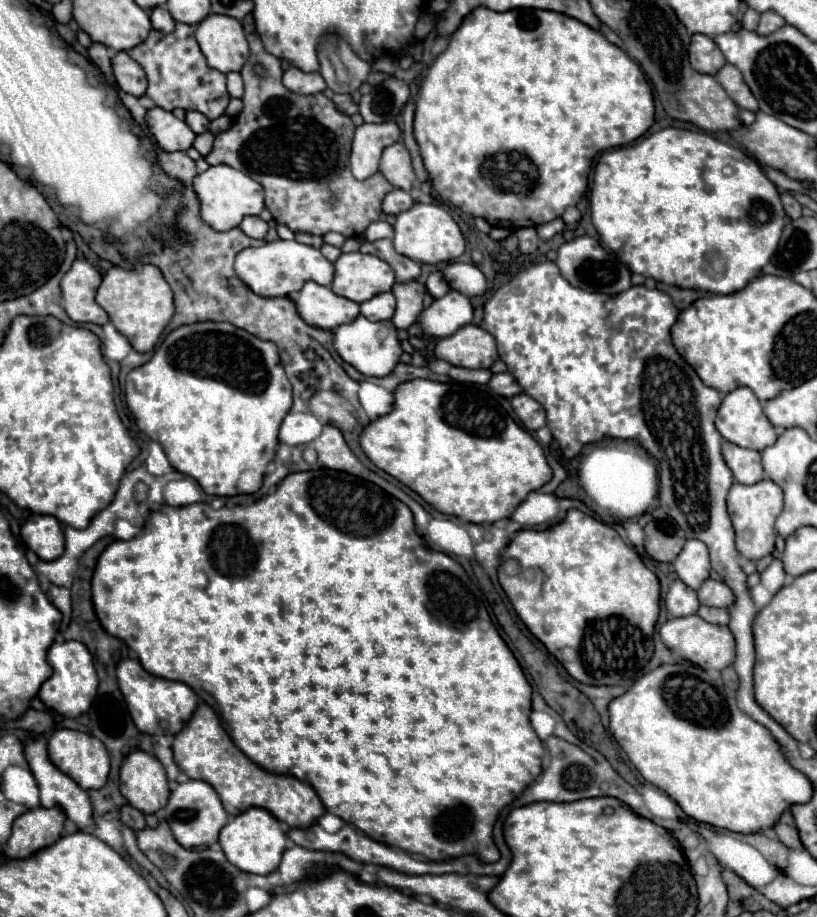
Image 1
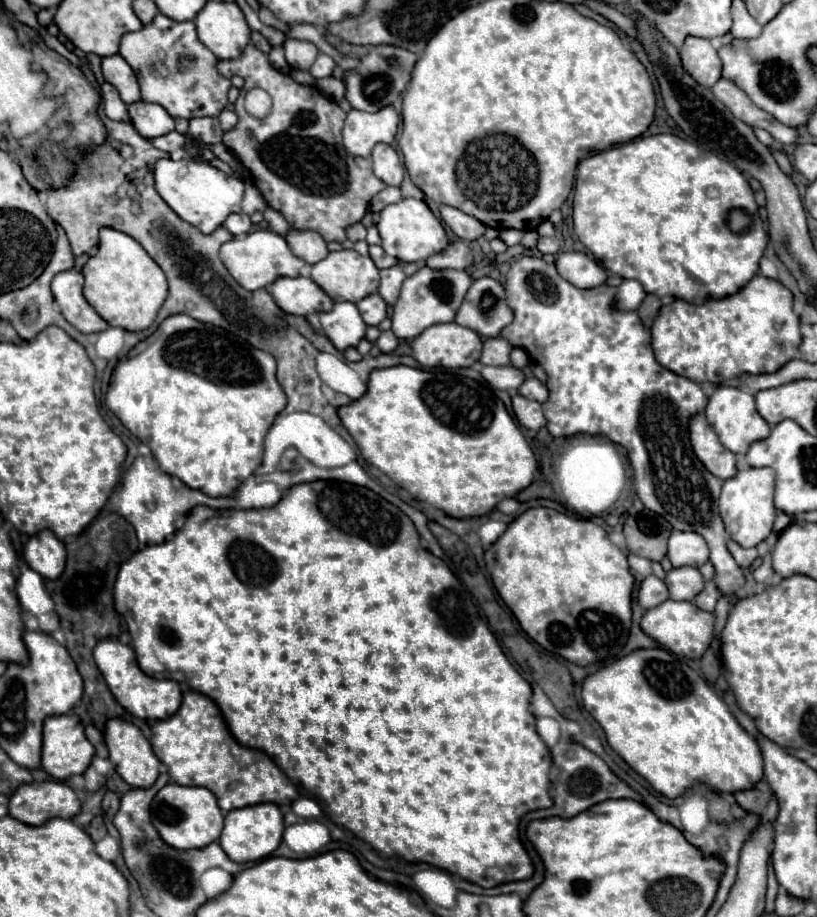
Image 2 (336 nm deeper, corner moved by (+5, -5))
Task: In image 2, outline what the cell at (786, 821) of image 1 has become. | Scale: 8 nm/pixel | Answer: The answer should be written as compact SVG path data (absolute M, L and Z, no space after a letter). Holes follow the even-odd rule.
M762 779L758 781L754 787L750 789L744 789L744 791L736 791L734 797L736 797L736 803L744 809L744 811L750 811L750 813L762 813L762 809L766 807L766 803L770 801L770 787L768 787L768 781Z

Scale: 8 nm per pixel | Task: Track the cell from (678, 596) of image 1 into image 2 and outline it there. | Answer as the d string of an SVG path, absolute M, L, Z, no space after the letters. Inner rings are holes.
M648 575L648 577L640 583L638 595L640 595L640 607L644 607L644 609L650 609L650 607L654 607L654 605L660 605L662 601L666 601L666 599L670 597L664 581L658 579L656 575Z

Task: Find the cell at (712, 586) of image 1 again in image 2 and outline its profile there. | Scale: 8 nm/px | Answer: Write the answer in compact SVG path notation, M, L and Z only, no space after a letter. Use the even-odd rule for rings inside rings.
M678 567L678 569L670 569L666 573L664 583L670 591L670 599L692 601L702 591L704 579L702 579L700 571L694 567Z

